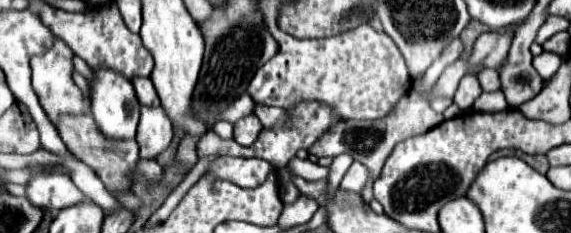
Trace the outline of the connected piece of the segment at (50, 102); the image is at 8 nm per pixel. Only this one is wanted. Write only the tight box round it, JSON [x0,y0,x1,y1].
[31,37,85,123]

